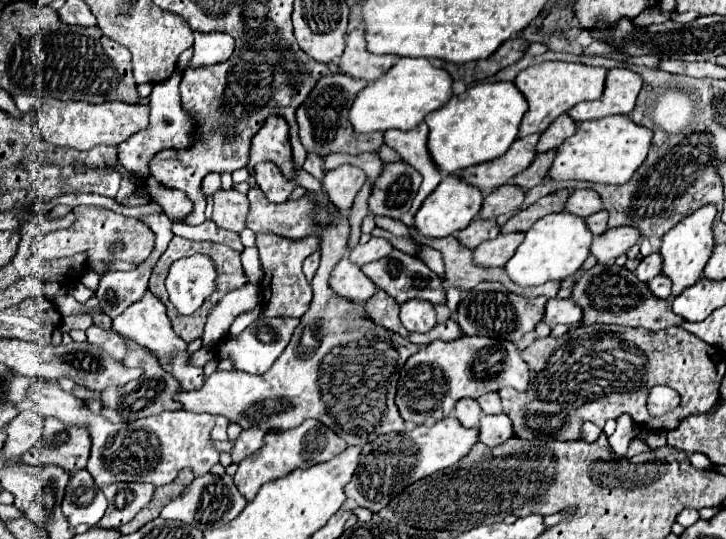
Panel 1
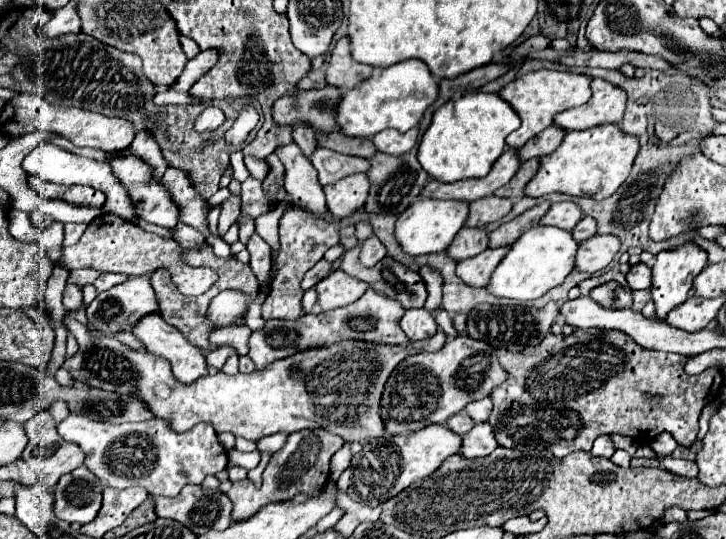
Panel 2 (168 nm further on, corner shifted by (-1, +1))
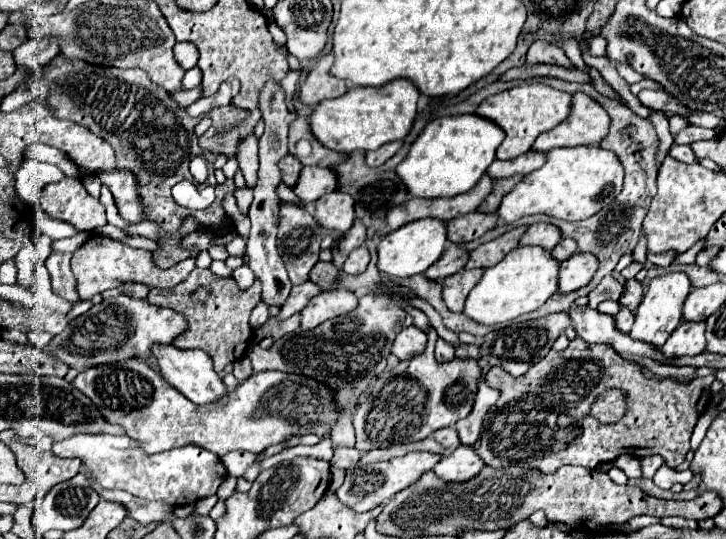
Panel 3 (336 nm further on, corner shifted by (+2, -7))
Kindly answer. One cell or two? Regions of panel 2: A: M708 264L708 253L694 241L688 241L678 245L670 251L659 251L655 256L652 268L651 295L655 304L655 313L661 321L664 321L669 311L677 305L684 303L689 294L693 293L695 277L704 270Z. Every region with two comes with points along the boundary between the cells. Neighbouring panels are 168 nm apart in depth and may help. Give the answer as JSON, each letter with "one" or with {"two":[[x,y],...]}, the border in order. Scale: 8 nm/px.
{"A":"one"}

